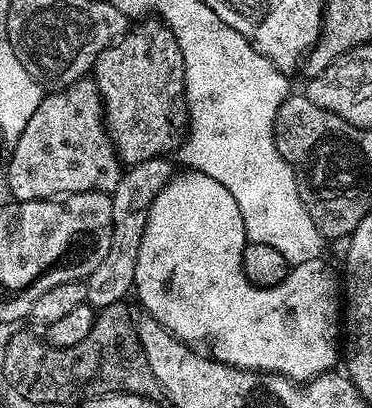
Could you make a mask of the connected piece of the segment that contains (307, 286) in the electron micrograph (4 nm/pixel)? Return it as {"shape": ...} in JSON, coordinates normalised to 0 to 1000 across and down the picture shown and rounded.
{"shape":[[[513,412],[492,419],[497,426],[476,424],[425,471],[419,488],[403,500],[403,520],[392,539],[392,569],[382,578],[382,608],[371,608],[371,647],[360,657],[363,728],[376,728],[376,740],[390,750],[395,777],[425,784],[444,809],[454,809],[468,826],[487,838],[508,843],[538,843],[551,838],[570,848],[567,875],[586,887],[605,887],[613,897],[642,897],[648,907],[694,907],[726,917],[753,917],[763,926],[782,926],[798,941],[815,941],[858,917],[879,917],[895,904],[892,897],[909,887],[909,831],[919,819],[919,701],[909,689],[909,672],[890,662],[871,645],[868,630],[844,637],[823,637],[812,654],[812,667],[798,676],[777,676],[758,686],[758,696],[745,701],[677,701],[672,686],[661,686],[661,667],[651,667],[651,618],[661,600],[656,578],[656,551],[651,549],[651,520],[640,520],[640,500],[629,493],[629,480],[586,451],[565,431],[538,426]]]}

